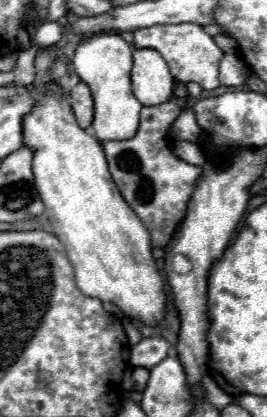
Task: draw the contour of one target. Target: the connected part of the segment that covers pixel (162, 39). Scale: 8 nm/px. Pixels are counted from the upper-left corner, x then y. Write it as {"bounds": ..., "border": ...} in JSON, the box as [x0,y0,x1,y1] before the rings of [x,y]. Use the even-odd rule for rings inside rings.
{"bounds":[134,23,224,89],"border":[[[180,23],[180,25],[154,25],[154,27],[144,27],[140,31],[134,31],[134,47],[150,47],[156,49],[164,61],[170,67],[170,73],[174,79],[188,83],[196,81],[202,89],[216,89],[220,85],[218,81],[218,65],[224,53],[218,49],[214,39],[194,23]]]}

